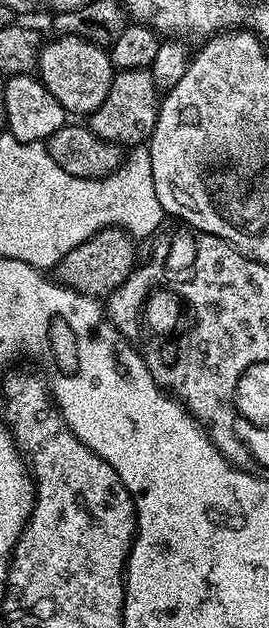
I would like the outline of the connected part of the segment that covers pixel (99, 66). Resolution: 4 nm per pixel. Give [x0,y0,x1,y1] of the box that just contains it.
[36,35,115,116]

